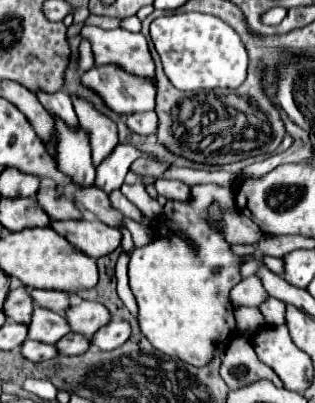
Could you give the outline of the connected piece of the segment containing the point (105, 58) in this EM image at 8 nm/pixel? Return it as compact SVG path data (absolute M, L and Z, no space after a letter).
M84 26L80 36L92 46L94 66L120 66L122 70L128 70L128 74L152 78L156 84L156 66L150 56L146 38L140 32L132 34L124 28L102 30L96 26Z

